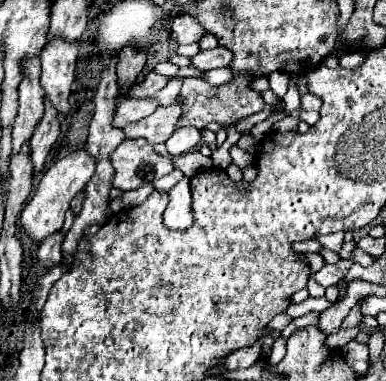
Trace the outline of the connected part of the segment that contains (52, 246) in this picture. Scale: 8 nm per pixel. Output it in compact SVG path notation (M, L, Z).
M62 229L56 231L56 233L52 233L52 235L48 235L48 237L44 239L44 243L42 243L40 249L38 249L38 261L40 261L44 267L48 267L48 265L58 265L58 263L60 263L60 259L62 259L62 251L60 251L62 241L64 241Z

